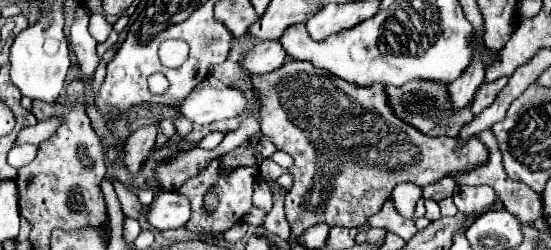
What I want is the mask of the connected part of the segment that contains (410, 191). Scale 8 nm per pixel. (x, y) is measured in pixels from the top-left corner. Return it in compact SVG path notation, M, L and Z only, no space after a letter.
M405 182L405 184L397 184L397 186L395 186L391 198L393 198L399 214L405 216L405 218L411 218L411 208L413 208L415 202L421 198L421 194L423 194L423 190L421 190L417 184Z

